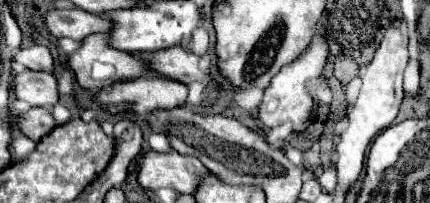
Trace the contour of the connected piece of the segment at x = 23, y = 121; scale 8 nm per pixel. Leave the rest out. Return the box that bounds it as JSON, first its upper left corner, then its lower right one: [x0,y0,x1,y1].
[17,108,55,142]

